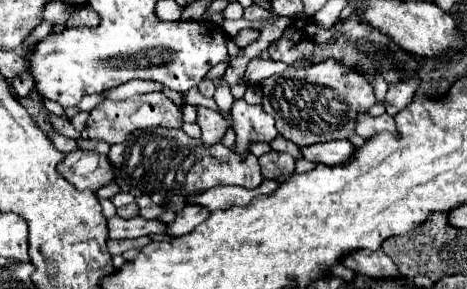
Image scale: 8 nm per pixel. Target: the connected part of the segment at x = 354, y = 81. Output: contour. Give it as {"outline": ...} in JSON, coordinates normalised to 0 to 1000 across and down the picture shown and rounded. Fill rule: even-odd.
{"outline":[[[715,201],[651,242],[621,235],[604,263],[578,263],[557,284],[557,304],[565,325],[565,388],[587,401],[600,471],[638,505],[668,505],[681,491],[758,471],[762,401],[771,388],[788,388],[809,353],[797,291],[775,270],[775,256],[741,242],[732,215],[715,215]]]}

